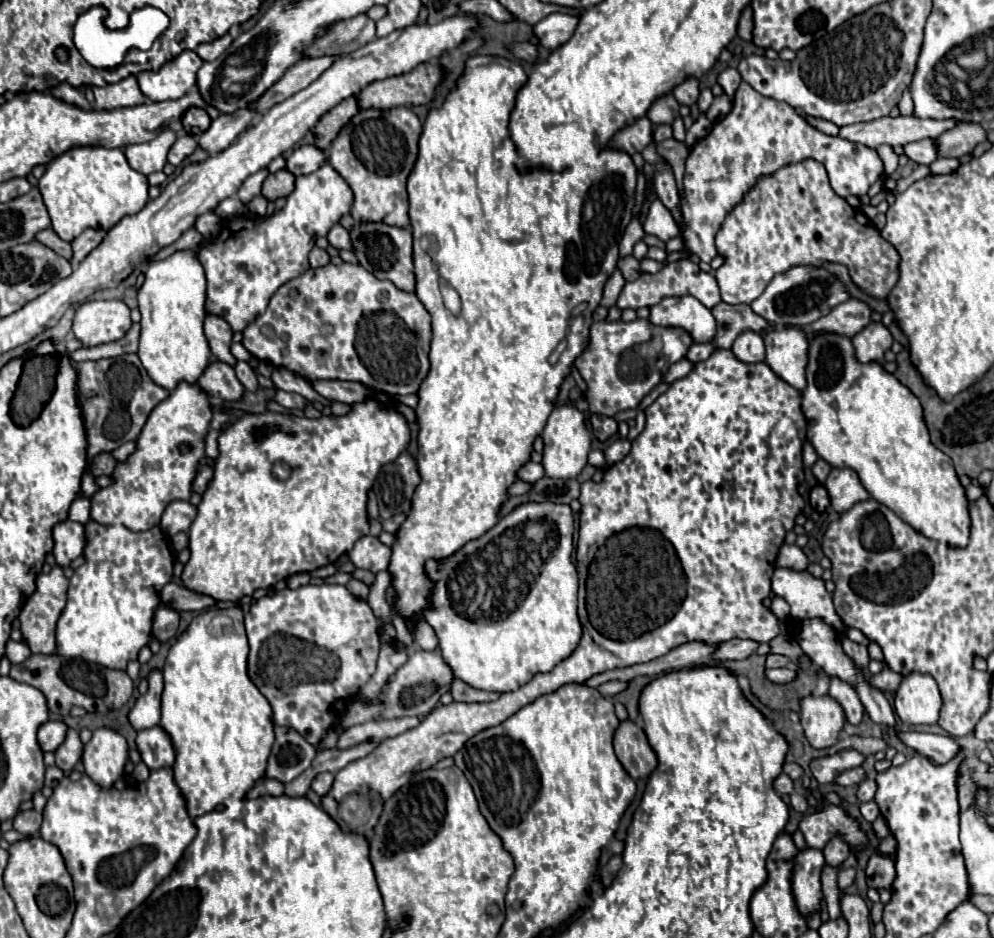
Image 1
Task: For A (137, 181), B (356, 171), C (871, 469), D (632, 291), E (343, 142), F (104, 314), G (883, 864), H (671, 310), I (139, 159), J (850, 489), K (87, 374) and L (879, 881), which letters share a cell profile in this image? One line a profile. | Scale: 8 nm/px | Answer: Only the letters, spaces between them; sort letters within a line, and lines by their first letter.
A
B E
C
D
F
G L
H
I
J
K

